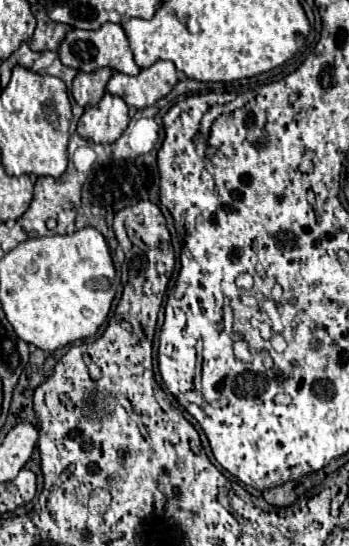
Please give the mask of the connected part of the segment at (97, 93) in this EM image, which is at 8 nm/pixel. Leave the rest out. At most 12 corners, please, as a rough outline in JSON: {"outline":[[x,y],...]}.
{"outline":[[113,71],[77,73],[71,89],[81,107],[97,105]]}

